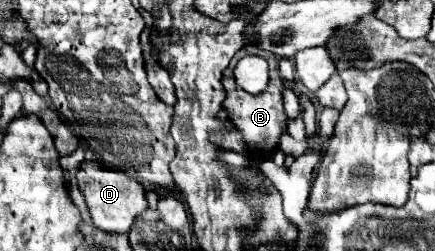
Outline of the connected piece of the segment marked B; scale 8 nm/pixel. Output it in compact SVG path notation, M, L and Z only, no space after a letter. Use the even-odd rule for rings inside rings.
M251 46L251 50L247 50L247 48L239 50L239 52L231 58L227 70L223 72L223 86L225 86L225 92L227 92L223 106L227 108L229 118L231 118L231 122L235 124L235 128L243 134L243 138L245 138L249 150L251 150L251 158L253 158L253 160L255 160L255 158L259 158L259 160L267 158L267 154L271 154L271 150L277 148L279 136L285 132L283 126L285 126L285 122L287 122L287 114L285 114L285 110L283 110L283 100L281 100L283 80L281 80L281 76L279 76L279 62L277 62L277 58L275 58L273 54L267 54L265 50L257 50L257 48L253 48L253 46ZM247 54L263 56L263 58L269 62L269 86L267 86L267 90L261 92L261 94L249 94L249 92L245 92L245 90L235 82L233 68L235 68L235 64L237 64L243 56L247 56Z

